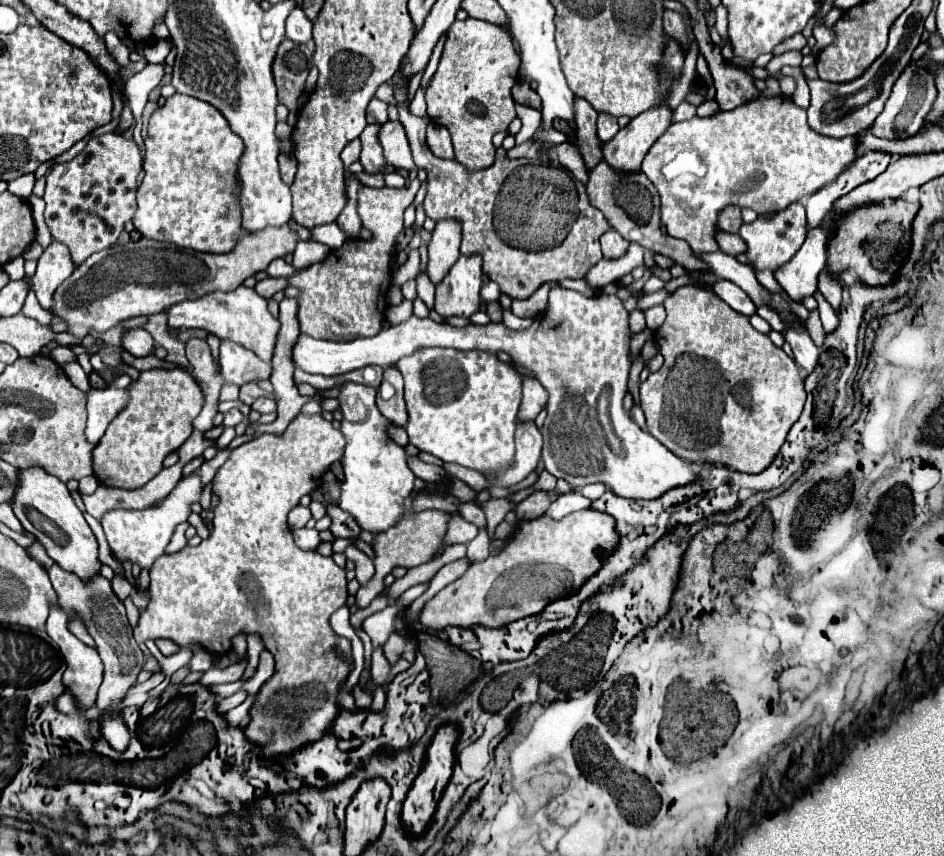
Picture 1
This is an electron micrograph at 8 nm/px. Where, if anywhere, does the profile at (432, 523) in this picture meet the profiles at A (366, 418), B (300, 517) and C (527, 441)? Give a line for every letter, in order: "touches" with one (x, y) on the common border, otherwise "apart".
A: touches (399, 520)
B: apart
C: apart

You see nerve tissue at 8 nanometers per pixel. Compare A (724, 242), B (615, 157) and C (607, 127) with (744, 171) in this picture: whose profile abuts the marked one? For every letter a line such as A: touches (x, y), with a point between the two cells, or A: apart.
A: touches (716, 240)
B: touches (653, 144)
C: apart

